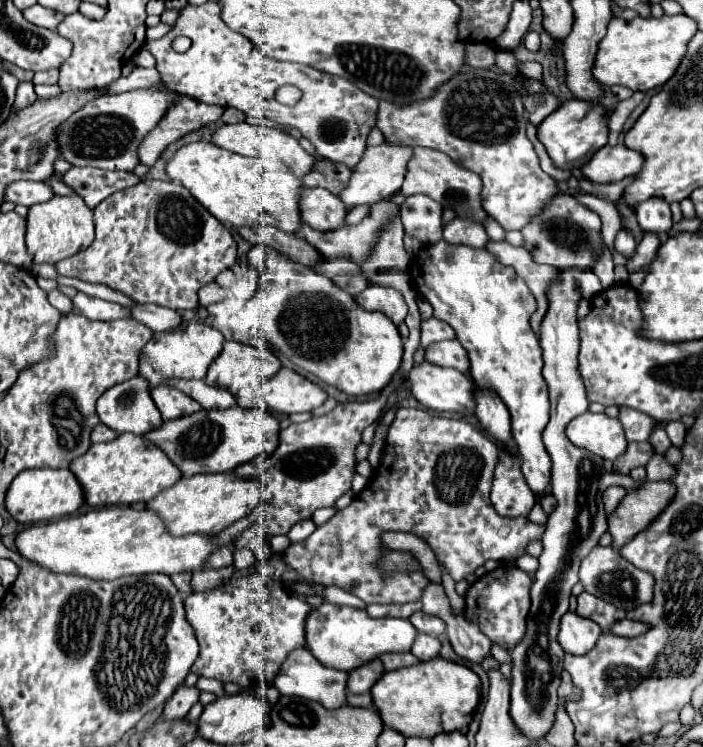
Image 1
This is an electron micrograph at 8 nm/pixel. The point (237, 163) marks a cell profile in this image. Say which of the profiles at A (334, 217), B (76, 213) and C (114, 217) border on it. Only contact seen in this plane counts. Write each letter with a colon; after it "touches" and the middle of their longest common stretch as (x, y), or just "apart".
A: touches (300, 206)
B: apart
C: touches (199, 202)

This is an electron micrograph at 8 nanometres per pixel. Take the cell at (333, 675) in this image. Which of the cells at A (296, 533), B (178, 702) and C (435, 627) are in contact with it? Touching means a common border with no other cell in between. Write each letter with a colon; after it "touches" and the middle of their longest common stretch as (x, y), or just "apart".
A: apart
B: apart
C: apart

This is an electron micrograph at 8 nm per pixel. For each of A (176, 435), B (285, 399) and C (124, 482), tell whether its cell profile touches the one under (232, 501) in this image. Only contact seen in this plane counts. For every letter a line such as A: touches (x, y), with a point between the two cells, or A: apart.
A: touches (208, 473)
B: apart
C: touches (162, 491)

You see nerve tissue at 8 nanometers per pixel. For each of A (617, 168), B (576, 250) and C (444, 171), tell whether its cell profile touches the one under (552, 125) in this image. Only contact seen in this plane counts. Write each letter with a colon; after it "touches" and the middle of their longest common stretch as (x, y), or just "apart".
A: touches (593, 155)
B: apart
C: apart

